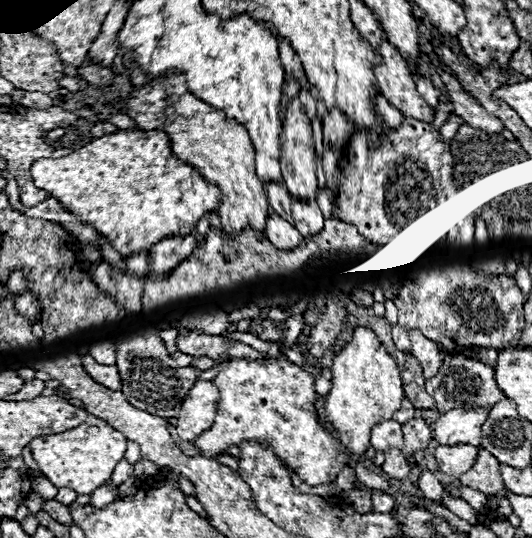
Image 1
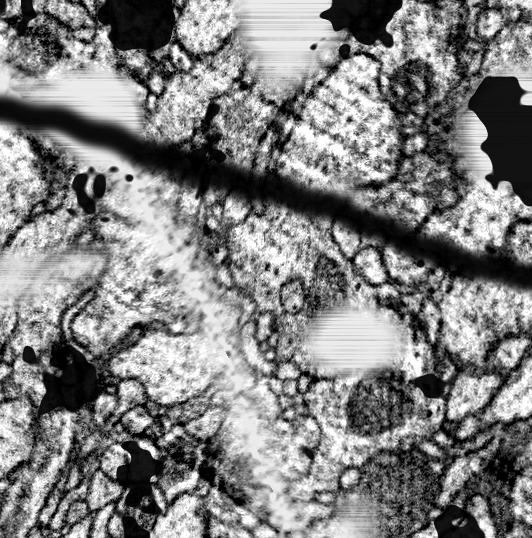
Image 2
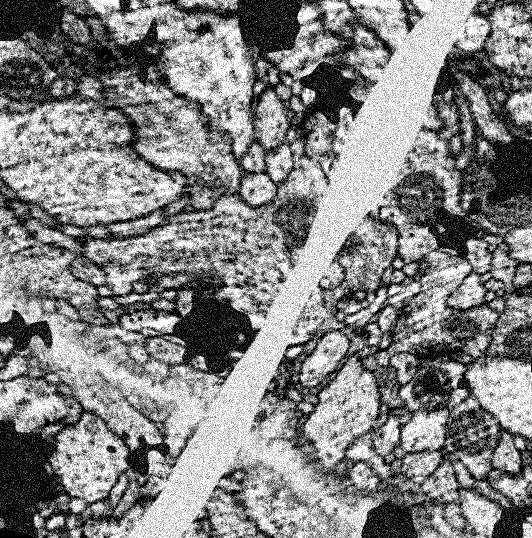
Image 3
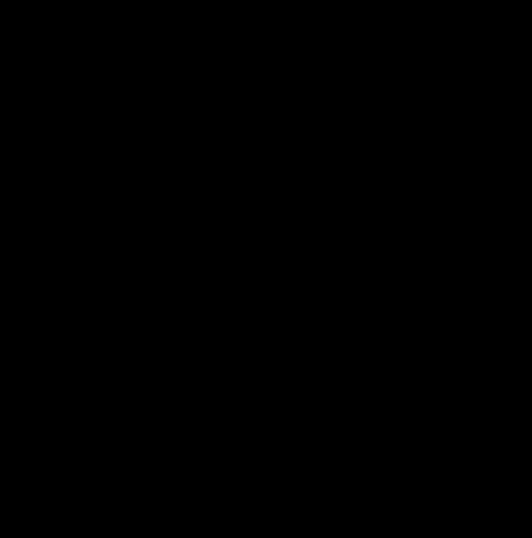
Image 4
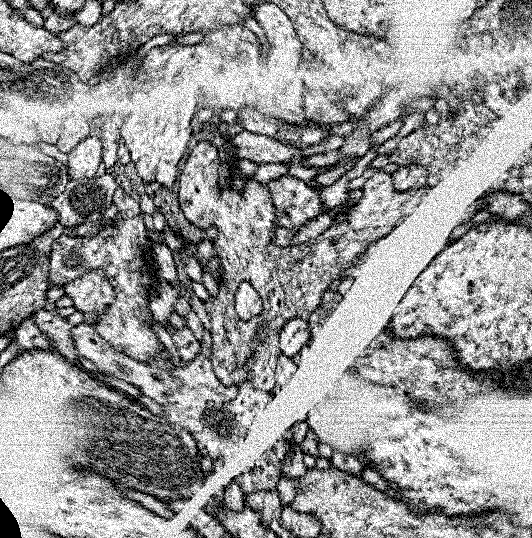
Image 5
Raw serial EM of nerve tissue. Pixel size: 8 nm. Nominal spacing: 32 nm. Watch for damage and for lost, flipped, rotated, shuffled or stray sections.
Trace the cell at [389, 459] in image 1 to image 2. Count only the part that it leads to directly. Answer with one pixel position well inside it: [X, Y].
[101, 407]

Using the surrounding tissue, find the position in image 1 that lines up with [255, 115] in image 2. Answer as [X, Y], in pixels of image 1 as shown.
[70, 301]

